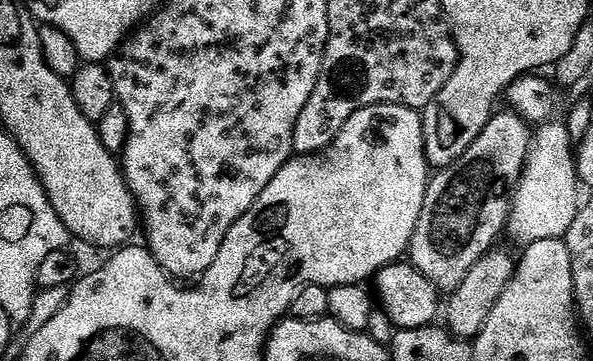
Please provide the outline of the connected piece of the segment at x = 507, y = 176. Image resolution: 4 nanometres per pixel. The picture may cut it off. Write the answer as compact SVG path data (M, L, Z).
M501 111L490 115L482 123L486 124L479 128L475 142L471 142L471 146L454 164L448 164L430 179L423 210L419 214L419 222L415 226L407 256L413 267L419 270L419 274L423 274L423 278L436 286L438 293L454 292L463 282L463 278L467 278L471 266L475 266L475 262L479 262L479 258L486 256L498 243L497 235L506 231L511 197L521 180L521 171L525 168L525 160L533 146L534 133L530 125L514 112Z

